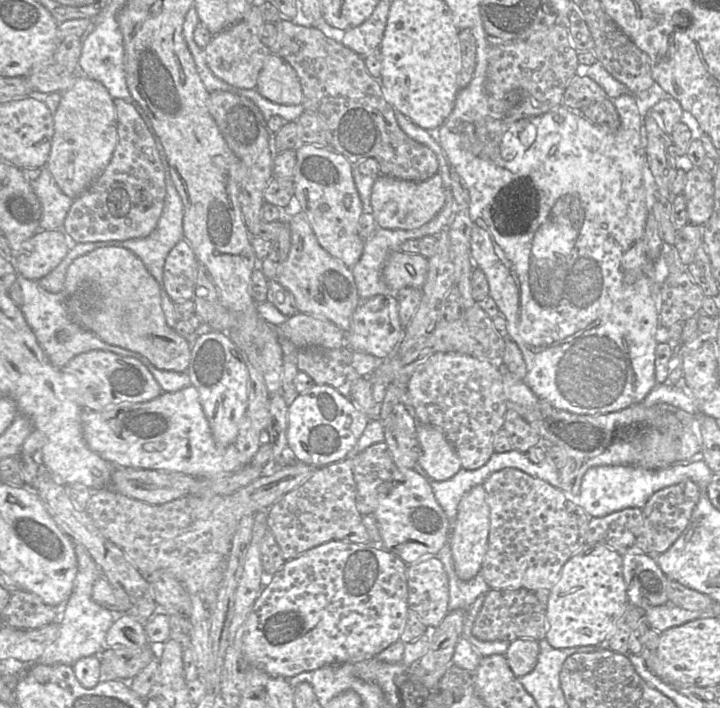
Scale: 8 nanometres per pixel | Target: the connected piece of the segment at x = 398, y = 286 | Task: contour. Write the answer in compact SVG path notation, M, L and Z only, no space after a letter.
M398 249L390 253L383 269L383 279L394 294L406 287L423 286L428 271L428 259Z

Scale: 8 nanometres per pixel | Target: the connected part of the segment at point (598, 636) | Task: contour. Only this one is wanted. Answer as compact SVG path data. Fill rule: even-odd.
M586 543L564 564L557 582L550 589L546 605L547 633L544 640L555 649L605 645L628 603L622 555L605 544Z

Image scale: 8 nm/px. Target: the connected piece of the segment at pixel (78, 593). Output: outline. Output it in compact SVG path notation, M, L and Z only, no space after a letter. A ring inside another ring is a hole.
M74 544L74 546L78 562L78 572L75 577L74 586L70 597L61 607L58 608L57 622L60 625L58 636L54 642L45 649L43 654L35 663L44 665L64 664L72 667L72 665L81 658L93 655L96 655L99 658L101 652L108 648L106 646L106 635L113 622L116 620L117 614L124 614L112 612L94 602L92 598L92 589L94 582L101 577L100 568L97 566L96 562L93 560L85 547L83 547L81 544Z

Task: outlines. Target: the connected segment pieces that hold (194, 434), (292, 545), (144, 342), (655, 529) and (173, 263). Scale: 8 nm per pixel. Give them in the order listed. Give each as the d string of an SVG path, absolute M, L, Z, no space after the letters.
M191 384L176 392L162 392L160 396L146 402L139 403L122 403L112 406L102 411L92 411L84 409L82 413L82 432L86 445L93 452L98 454L101 458L112 463L114 466L151 469L151 470L164 470L169 472L183 473L193 477L205 477L220 474L229 474L244 466L242 457L238 452L235 444L222 445L214 438L208 420L204 414L203 408L199 401L199 393L197 389Z
M348 456L318 467L310 479L285 494L266 512L268 529L275 536L285 560L332 540L373 544L356 506L352 458Z
M103 247L76 258L67 269L62 296L79 292L89 295L82 327L110 345L139 353L159 369L187 372L192 345L167 324L159 284L132 251Z
M691 480L663 488L650 497L642 509L646 526L649 528L650 555L667 551L679 538L688 525L699 498L699 487Z
M183 238L169 252L163 269L163 284L173 302L193 299L197 259Z

